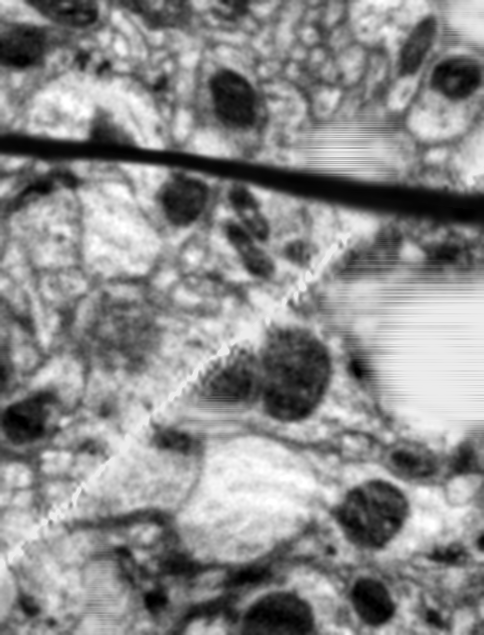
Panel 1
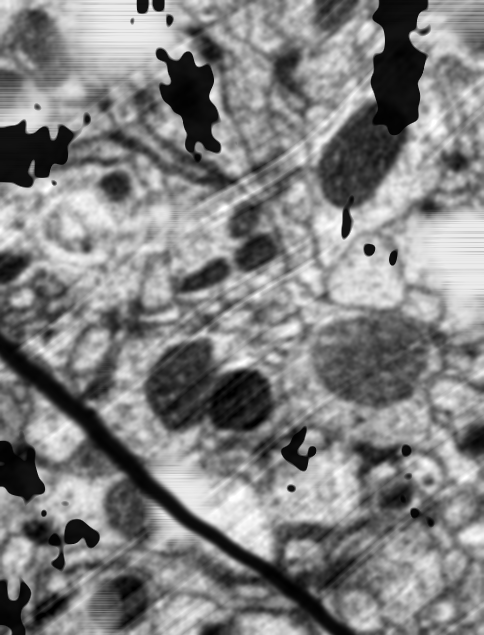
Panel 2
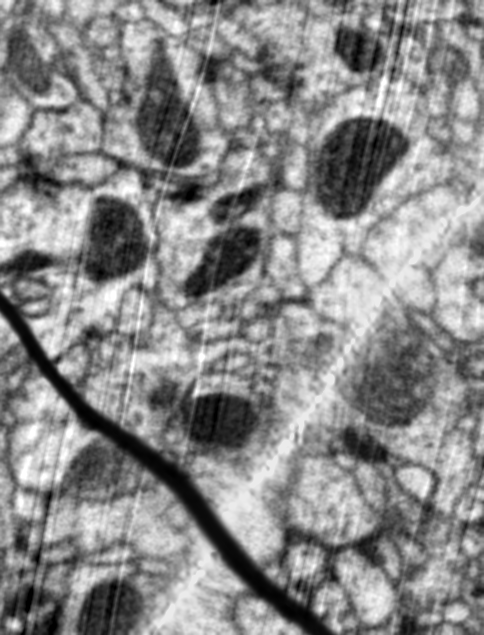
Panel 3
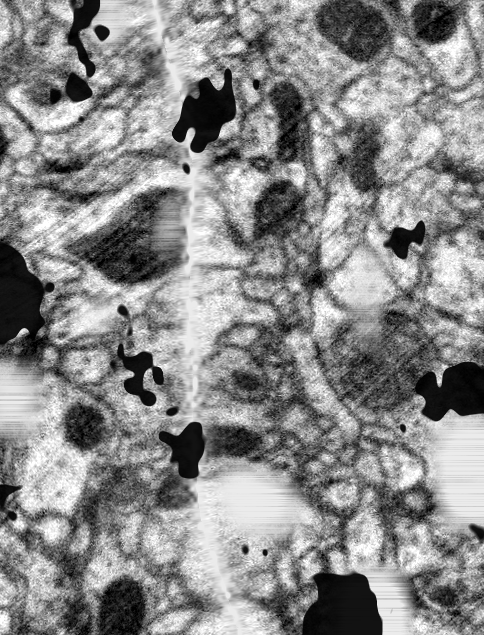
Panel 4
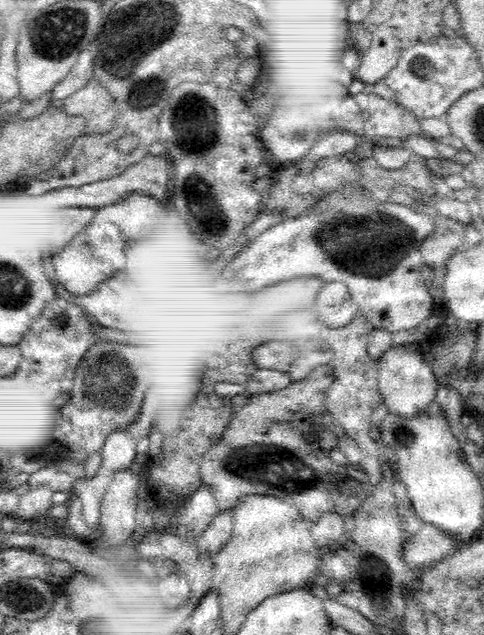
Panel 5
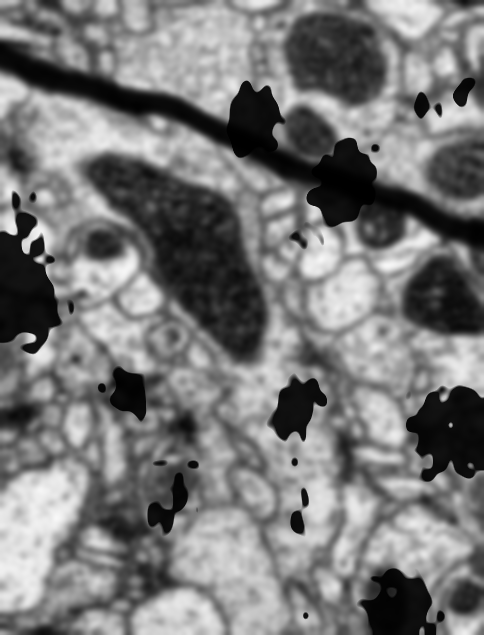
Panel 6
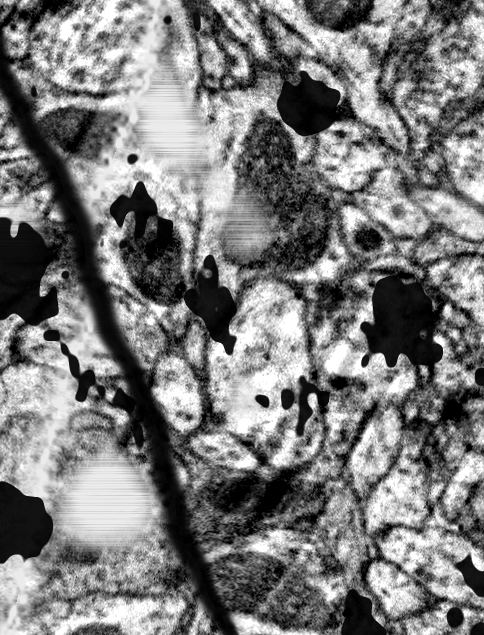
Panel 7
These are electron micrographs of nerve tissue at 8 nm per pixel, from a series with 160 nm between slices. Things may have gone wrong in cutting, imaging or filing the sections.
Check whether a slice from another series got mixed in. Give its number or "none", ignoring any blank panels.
7

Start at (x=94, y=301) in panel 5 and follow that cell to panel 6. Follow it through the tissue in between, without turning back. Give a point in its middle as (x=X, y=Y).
(x=350, y=295)

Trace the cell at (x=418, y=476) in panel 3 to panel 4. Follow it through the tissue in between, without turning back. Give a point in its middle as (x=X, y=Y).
(x=405, y=472)

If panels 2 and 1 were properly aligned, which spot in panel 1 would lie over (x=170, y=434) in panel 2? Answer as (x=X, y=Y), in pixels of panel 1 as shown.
(x=303, y=411)

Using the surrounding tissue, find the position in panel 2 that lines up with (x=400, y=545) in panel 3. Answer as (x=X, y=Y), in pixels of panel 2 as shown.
(x=387, y=542)

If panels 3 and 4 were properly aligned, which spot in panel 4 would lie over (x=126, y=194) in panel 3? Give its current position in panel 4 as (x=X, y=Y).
(x=165, y=180)

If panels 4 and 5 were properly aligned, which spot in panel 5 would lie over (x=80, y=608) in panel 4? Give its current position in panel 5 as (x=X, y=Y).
(x=425, y=602)

